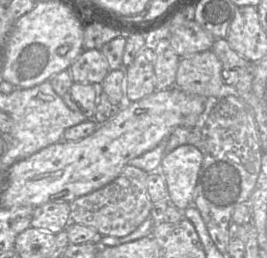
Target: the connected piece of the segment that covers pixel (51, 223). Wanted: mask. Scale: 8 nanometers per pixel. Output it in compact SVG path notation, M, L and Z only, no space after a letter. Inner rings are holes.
M49 202L36 206L30 222L31 227L57 234L70 223L68 202Z

